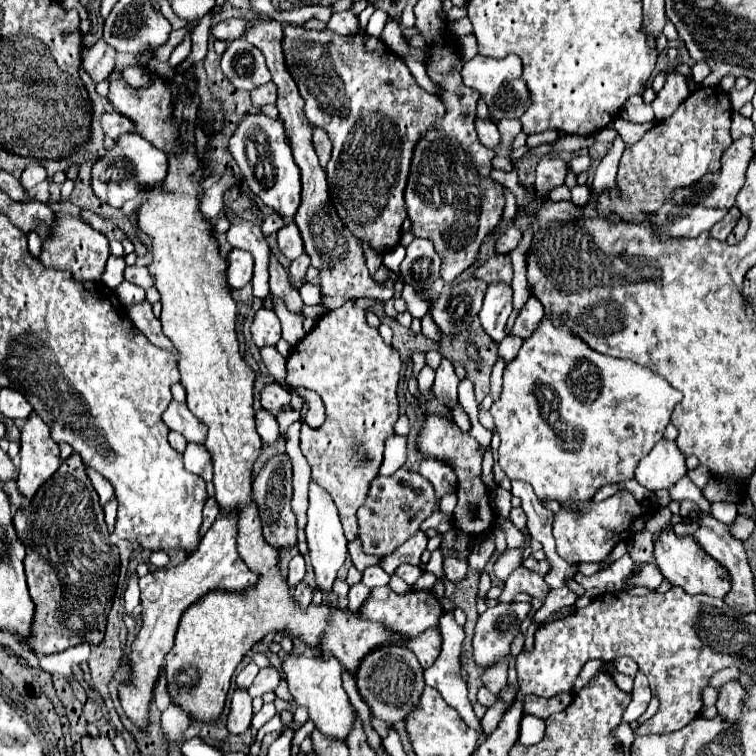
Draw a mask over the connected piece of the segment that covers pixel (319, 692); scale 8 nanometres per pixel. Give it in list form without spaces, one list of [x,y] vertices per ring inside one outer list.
[[[288,655],[280,669],[284,673],[284,679],[288,681],[290,693],[296,699],[296,705],[308,709],[308,715],[310,715],[310,721],[314,721],[314,727],[328,737],[346,741],[356,721],[356,709],[352,707],[342,687],[342,663],[334,657],[314,661],[314,657],[310,655],[298,655],[298,657]]]

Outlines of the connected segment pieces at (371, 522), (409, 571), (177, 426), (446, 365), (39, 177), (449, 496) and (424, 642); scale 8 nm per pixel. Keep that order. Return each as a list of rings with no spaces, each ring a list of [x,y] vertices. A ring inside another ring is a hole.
[[[398,469],[390,477],[378,475],[374,485],[374,499],[372,499],[372,485],[370,485],[366,505],[358,509],[358,523],[360,523],[358,537],[362,539],[364,551],[380,557],[390,555],[420,529],[424,519],[432,515],[434,507],[436,507],[436,491],[430,485],[430,481],[426,481],[420,473]],[[374,501],[378,503],[378,511],[374,511]]]
[[[402,563],[398,569],[396,569],[396,575],[402,577],[410,587],[414,587],[414,583],[422,577],[422,569],[416,567],[416,565],[408,565],[408,563]]]
[[[172,401],[172,405],[166,409],[166,413],[162,415],[162,421],[166,421],[166,425],[172,431],[182,433],[188,443],[204,443],[206,441],[206,425],[202,425],[186,405]]]
[[[444,357],[442,363],[440,363],[440,367],[436,369],[436,381],[432,385],[432,393],[448,409],[452,409],[454,405],[458,405],[458,395],[456,395],[458,383],[460,383],[460,379],[454,373],[454,363]]]
[[[34,163],[34,165],[24,169],[24,173],[20,177],[20,183],[22,183],[24,189],[32,189],[34,185],[42,183],[44,179],[46,179],[46,169],[40,163]]]
[[[446,493],[446,495],[440,499],[440,511],[442,511],[442,513],[446,513],[446,515],[452,515],[452,511],[454,511],[456,503],[458,503],[456,493]]]
[[[428,629],[420,637],[406,641],[406,647],[414,649],[414,653],[418,655],[418,661],[422,663],[424,669],[428,669],[438,659],[440,645],[442,645],[442,637],[440,637],[438,629]]]

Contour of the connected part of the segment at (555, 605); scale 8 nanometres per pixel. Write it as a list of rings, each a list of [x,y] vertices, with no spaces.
[[[568,587],[552,589],[552,591],[550,591],[550,595],[546,597],[546,601],[544,601],[542,609],[538,609],[532,618],[526,618],[522,622],[522,625],[520,625],[520,630],[523,635],[526,635],[527,629],[532,623],[542,623],[542,621],[544,621],[544,619],[548,619],[552,613],[556,613],[556,611],[560,611],[560,609],[564,609],[564,607],[574,605],[576,597],[578,597],[578,595],[576,595],[574,591],[570,591]]]

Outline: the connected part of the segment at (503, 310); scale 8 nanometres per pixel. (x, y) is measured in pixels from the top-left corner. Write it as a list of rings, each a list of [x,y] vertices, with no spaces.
[[[504,283],[488,285],[484,305],[478,317],[480,317],[484,331],[492,337],[496,345],[506,337],[504,327],[506,327],[506,319],[510,317],[510,313],[512,313],[512,287]]]

